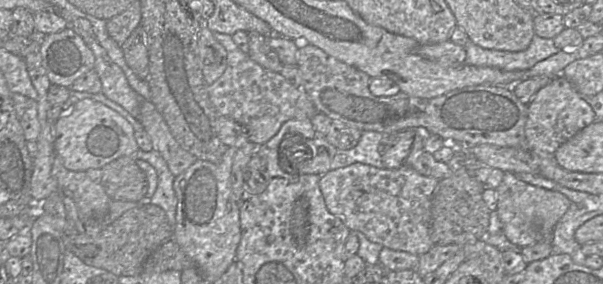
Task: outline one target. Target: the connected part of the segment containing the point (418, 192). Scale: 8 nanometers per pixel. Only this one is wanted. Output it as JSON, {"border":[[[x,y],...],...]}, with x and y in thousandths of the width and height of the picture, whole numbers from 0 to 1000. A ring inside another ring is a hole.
{"border":[[[594,570],[574,588],[547,595],[529,620],[531,669],[544,743],[564,771],[580,813],[597,813],[615,852],[692,901],[706,891],[718,866],[711,831],[711,799],[716,694],[728,641],[726,630],[703,620],[682,588],[625,592]]]}

